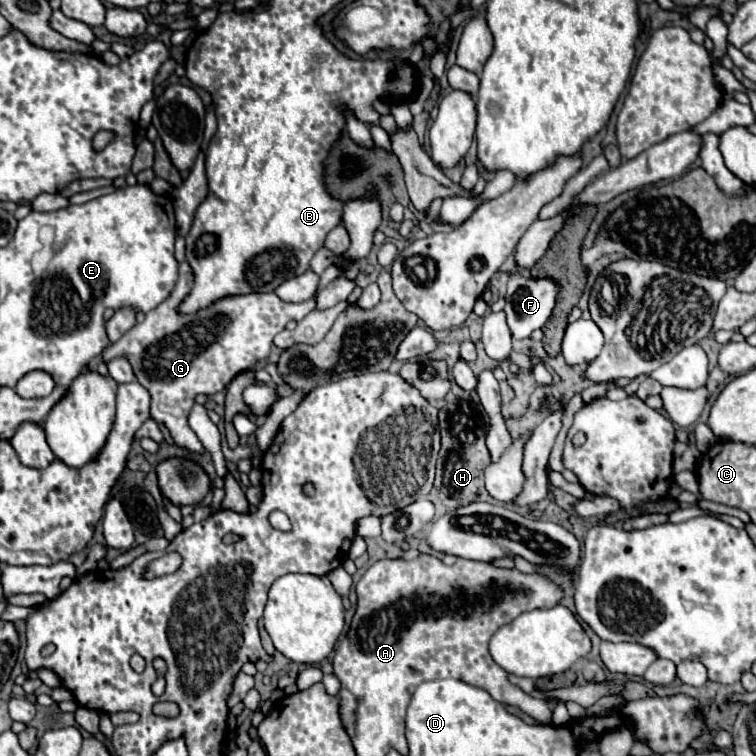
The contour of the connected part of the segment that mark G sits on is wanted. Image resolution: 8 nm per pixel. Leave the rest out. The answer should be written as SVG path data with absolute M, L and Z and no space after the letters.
M183 261L179 263L179 281L173 293L157 309L149 311L143 323L137 323L117 343L109 345L101 353L101 361L109 363L115 357L125 357L131 363L137 381L153 395L151 419L163 423L177 445L201 453L203 445L187 425L187 415L195 405L195 397L201 393L213 395L223 391L235 375L265 361L271 353L273 337L285 329L287 321L299 321L311 313L317 295L303 303L285 303L275 293L231 295L193 315L181 315L177 313L177 307L181 299L189 295L191 287L193 269Z

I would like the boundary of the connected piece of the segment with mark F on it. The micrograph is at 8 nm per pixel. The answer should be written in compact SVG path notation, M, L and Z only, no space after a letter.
M517 273L507 283L505 317L513 339L527 339L551 317L559 287L551 279L531 279Z

